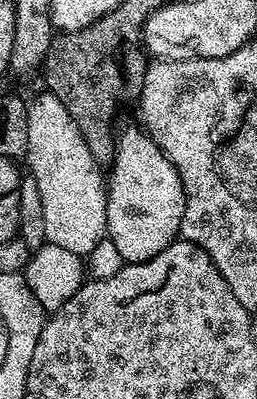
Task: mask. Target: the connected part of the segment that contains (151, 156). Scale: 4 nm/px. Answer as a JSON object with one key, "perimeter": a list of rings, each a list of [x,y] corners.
{"perimeter":[[[140,127],[129,128],[120,133],[115,146],[115,155],[111,161],[113,173],[107,176],[107,240],[122,256],[125,264],[142,264],[155,258],[167,245],[178,239],[183,222],[185,192],[180,182],[176,166],[159,150],[149,133]]]}

